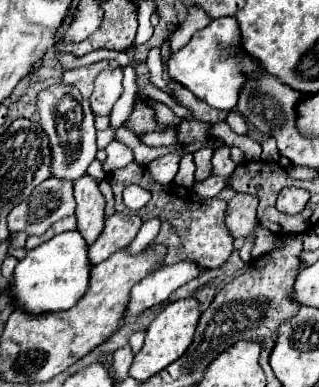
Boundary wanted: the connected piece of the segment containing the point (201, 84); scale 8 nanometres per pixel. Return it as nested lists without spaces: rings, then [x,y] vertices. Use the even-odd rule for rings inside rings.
[[[220,18],[198,30],[182,50],[170,56],[168,72],[212,108],[231,111],[236,108],[240,90],[262,72],[262,64],[244,50],[236,18]]]

